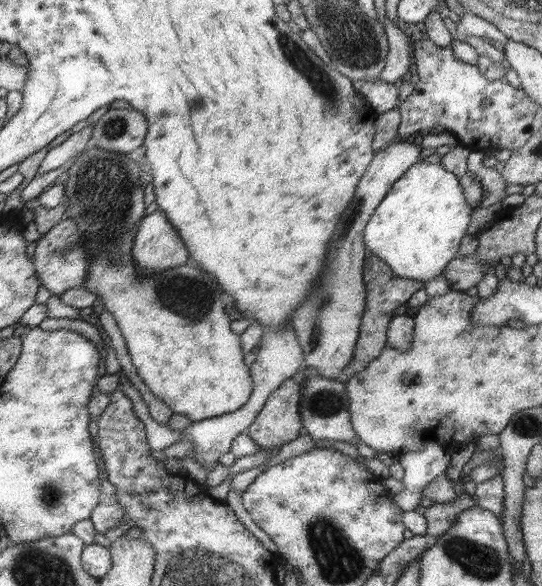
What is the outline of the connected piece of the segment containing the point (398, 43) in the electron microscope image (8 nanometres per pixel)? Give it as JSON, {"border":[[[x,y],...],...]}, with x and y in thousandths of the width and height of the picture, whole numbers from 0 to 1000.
{"border":[[[714,31],[708,46],[716,65],[718,89],[699,138],[731,143],[755,128],[755,113],[760,113],[756,87],[760,90],[762,78],[756,77],[753,61]]]}

